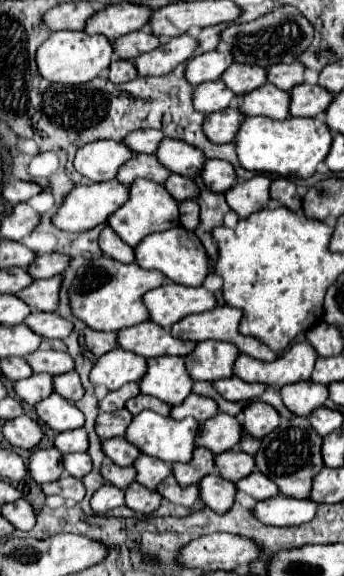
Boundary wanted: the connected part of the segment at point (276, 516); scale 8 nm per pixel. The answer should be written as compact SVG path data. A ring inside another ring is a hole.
M277 495L265 501L259 501L253 507L253 513L259 521L265 525L277 525L277 527L289 527L289 525L301 525L313 519L317 515L317 503L311 499L293 499L287 495Z

